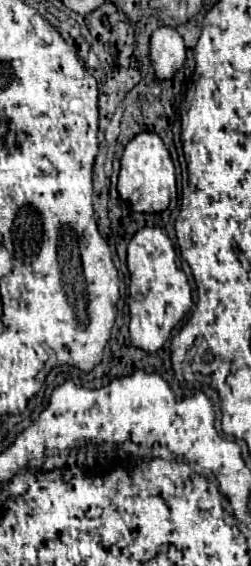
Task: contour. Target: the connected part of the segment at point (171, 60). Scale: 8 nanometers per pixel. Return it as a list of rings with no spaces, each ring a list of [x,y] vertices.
[[[161,26],[151,36],[151,66],[157,78],[171,78],[185,62],[185,44],[175,28]]]

